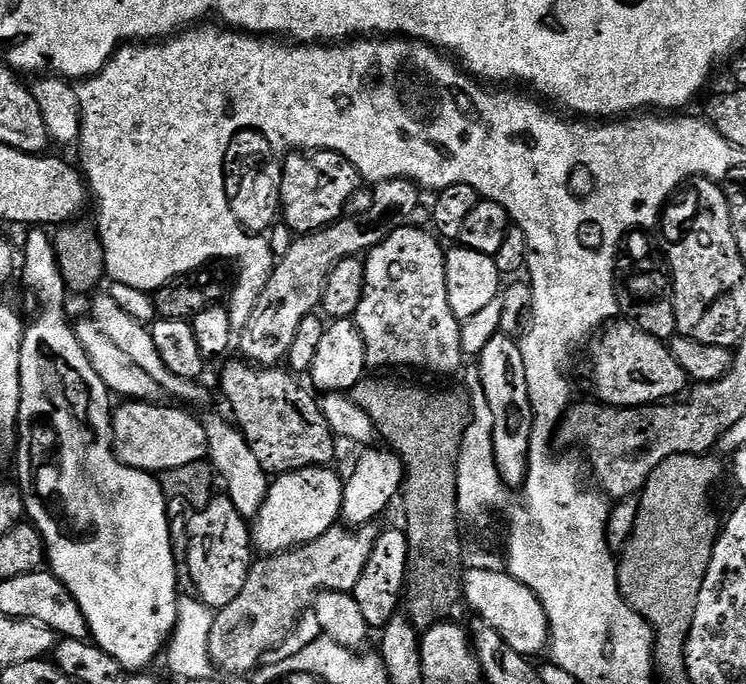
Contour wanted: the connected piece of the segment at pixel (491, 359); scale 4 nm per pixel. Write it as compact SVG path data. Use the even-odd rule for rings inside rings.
M498 335L478 357L480 363L480 388L484 391L483 407L490 410L492 419L492 449L498 466L498 474L508 485L509 489L516 490L523 485L528 476L528 455L532 445L532 403L526 382L526 362L522 362L522 350L517 341L508 336Z

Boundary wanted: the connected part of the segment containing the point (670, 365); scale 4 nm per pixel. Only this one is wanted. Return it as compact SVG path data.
M623 323L605 327L604 337L592 348L592 384L600 395L597 397L618 408L643 408L645 404L659 404L679 397L676 395L689 387L690 377L678 366L671 347L643 332L637 324Z

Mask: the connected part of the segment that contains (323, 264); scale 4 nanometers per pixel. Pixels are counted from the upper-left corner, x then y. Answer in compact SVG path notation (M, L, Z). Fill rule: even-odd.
M382 180L373 188L376 189L372 192L372 205L368 208L368 220L348 220L349 218L341 218L337 220L335 224L328 224L325 228L319 228L317 232L305 232L297 235L292 241L290 250L286 250L286 254L279 257L279 259L273 263L272 273L266 282L266 290L262 290L262 294L258 294L258 306L254 306L254 314L250 314L250 322L246 322L246 330L242 330L238 334L238 348L240 344L241 350L244 351L242 356L245 361L251 362L257 366L276 366L281 362L287 361L290 346L294 346L294 334L298 334L298 326L302 326L302 318L313 315L313 313L321 307L324 299L324 284L328 280L328 275L330 274L332 267L338 262L342 262L342 258L346 258L347 256L367 254L369 250L378 244L378 242L385 240L388 237L389 232L393 232L396 228L405 227L405 225L408 224L408 219L410 218L410 214L413 213L414 208L422 204L422 198L420 198L420 195L422 195L421 189L413 184L411 180Z

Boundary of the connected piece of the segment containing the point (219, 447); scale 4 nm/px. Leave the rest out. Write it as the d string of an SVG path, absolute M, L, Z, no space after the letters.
M208 412L202 416L208 442L207 459L210 461L215 475L219 479L220 476L224 479L223 491L232 499L236 509L246 518L255 518L268 493L270 476L264 471L262 462L258 462L258 458L254 458L254 450L250 450L244 433L227 415L225 416L219 416L216 412Z

